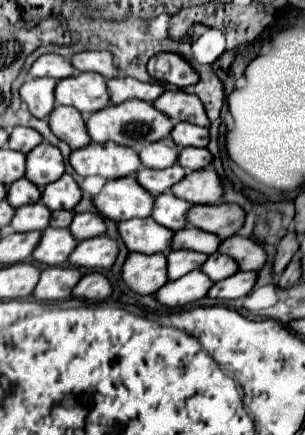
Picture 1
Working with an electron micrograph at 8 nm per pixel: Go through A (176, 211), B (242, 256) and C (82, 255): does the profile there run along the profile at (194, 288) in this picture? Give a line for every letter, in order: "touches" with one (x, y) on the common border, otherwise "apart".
A: apart
B: apart
C: apart

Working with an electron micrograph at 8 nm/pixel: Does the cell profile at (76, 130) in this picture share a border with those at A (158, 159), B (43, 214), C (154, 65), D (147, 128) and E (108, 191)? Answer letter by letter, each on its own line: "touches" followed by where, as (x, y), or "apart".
A: apart
B: apart
C: apart
D: touches (86, 130)
E: apart

